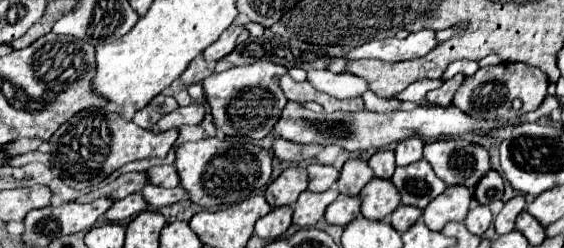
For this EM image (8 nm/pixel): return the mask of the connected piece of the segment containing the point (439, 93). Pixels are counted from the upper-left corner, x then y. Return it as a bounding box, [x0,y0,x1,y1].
[427,75,465,107]

